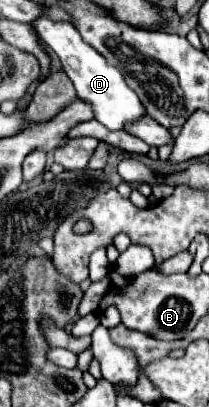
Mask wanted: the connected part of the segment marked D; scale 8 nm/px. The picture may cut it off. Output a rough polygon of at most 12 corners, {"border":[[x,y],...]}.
{"border":[[36,19],[76,97],[126,131],[146,115],[122,73],[70,23]]}

